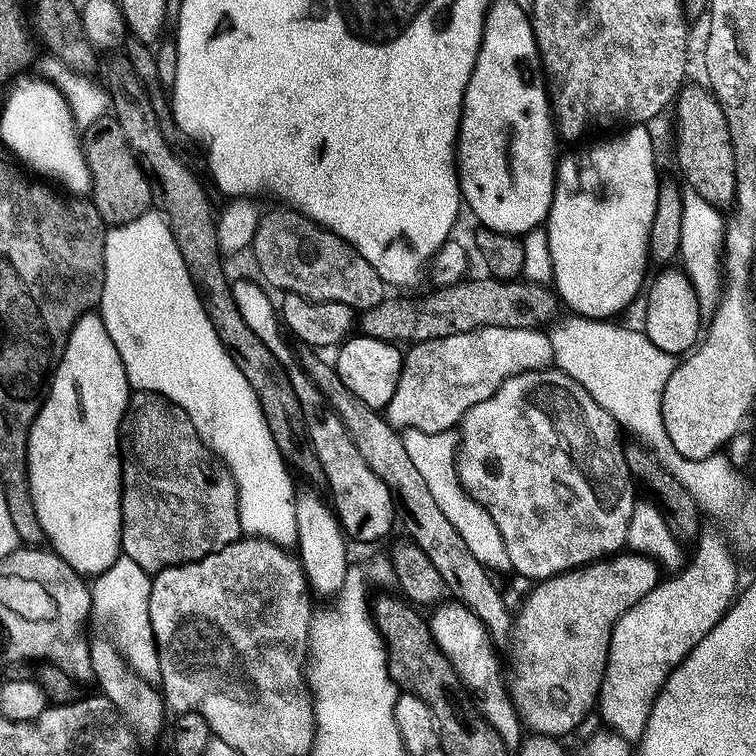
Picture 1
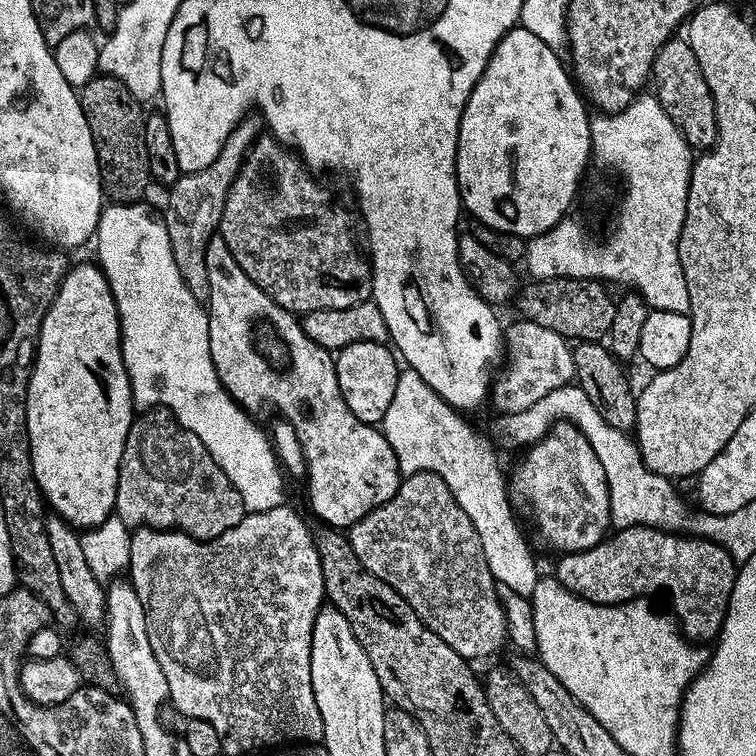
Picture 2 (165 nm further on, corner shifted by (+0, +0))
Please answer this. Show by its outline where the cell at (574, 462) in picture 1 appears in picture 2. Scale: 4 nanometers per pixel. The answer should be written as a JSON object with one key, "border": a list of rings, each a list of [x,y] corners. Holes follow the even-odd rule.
{"border":[[[567,422],[553,423],[543,440],[532,444],[525,452],[528,453],[524,461],[513,470],[512,476],[510,472],[510,496],[517,505],[525,504],[532,511],[537,534],[560,554],[581,552],[605,539],[610,528],[610,490],[606,486],[606,472],[582,430]]]}

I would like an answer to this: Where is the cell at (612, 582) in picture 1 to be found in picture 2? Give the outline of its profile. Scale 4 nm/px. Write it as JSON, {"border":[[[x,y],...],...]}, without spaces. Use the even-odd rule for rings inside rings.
{"border":[[[634,526],[613,531],[607,538],[599,540],[592,548],[581,552],[566,552],[559,557],[554,575],[558,583],[566,590],[595,604],[627,604],[629,600],[661,596],[670,609],[671,615],[678,621],[678,627],[685,637],[692,642],[715,641],[720,635],[720,627],[730,606],[730,594],[738,565],[730,558],[722,546],[709,540],[702,540],[687,534],[663,532],[661,528]]]}

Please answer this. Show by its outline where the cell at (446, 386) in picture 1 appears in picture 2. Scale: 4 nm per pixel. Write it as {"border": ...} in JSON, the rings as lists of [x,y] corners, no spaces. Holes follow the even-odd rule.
{"border":[[[513,319],[512,325],[506,328],[506,363],[504,373],[495,377],[490,389],[490,404],[500,414],[530,410],[534,402],[546,398],[550,390],[573,383],[576,375],[575,363],[572,361],[572,348],[569,341],[538,322]]]}

